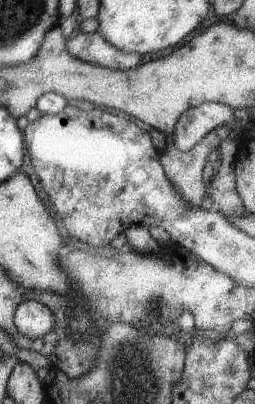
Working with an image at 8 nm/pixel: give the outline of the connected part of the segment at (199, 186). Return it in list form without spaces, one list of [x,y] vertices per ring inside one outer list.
[[[214,128],[187,152],[178,149],[169,138],[167,148],[160,153],[168,178],[190,206],[200,208],[204,199],[206,187],[202,181],[202,169],[210,149],[220,147],[220,137],[228,137],[228,128]]]

